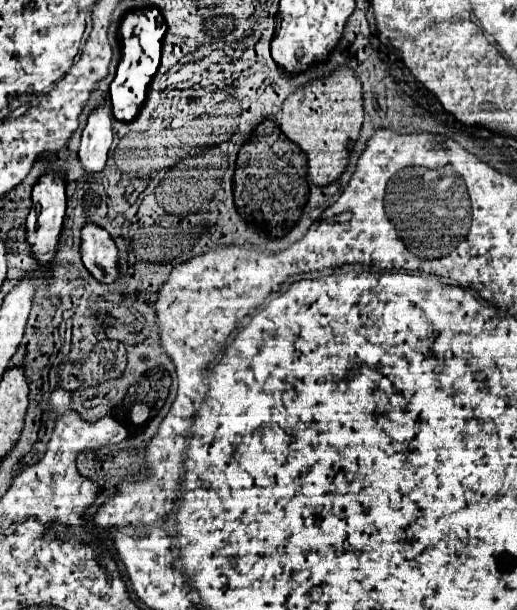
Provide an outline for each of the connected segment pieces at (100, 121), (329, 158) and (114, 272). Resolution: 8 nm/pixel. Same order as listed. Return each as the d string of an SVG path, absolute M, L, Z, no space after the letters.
M102 105L90 113L88 123L82 131L78 159L86 173L98 173L104 169L110 145L112 145L112 113L110 107Z
M340 67L330 77L312 81L292 93L286 99L278 121L282 133L306 153L310 183L316 187L326 187L342 177L354 143L360 137L364 121L362 85L350 67Z
M90 223L82 229L82 261L100 283L114 283L118 279L118 249L102 227Z

